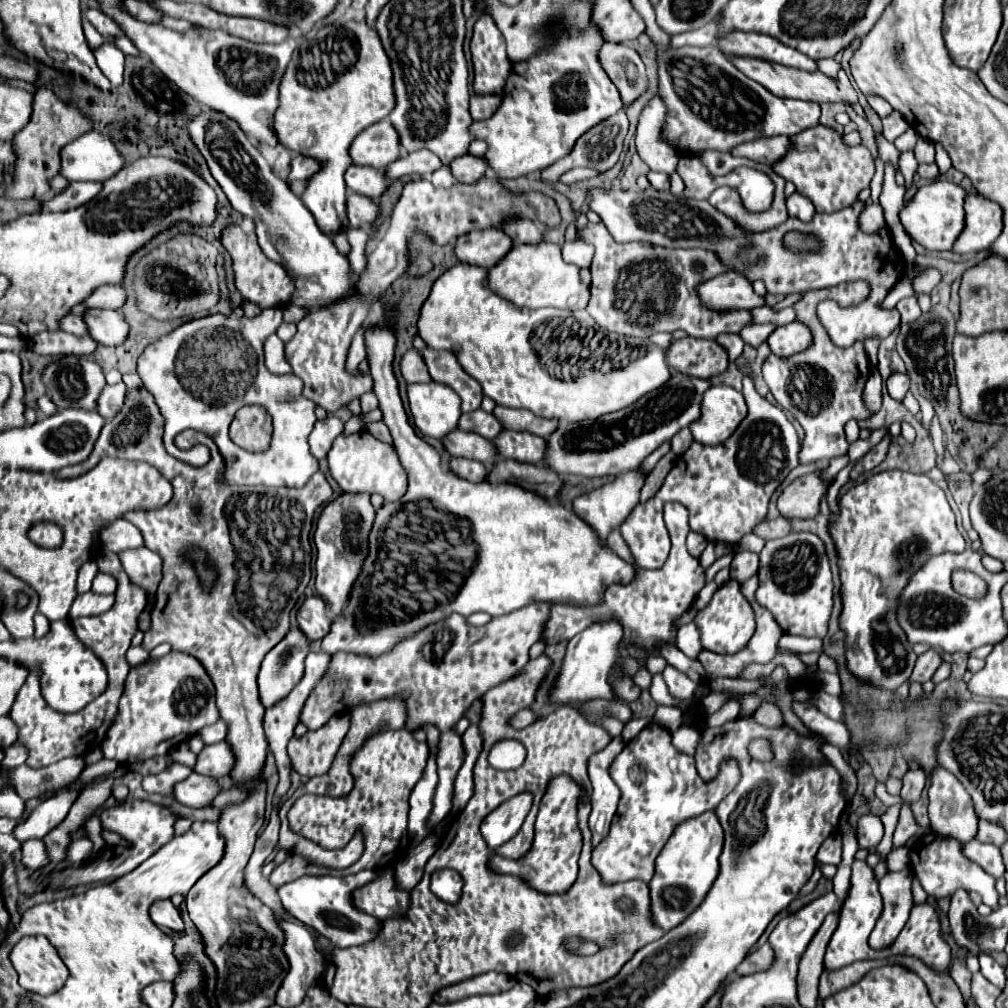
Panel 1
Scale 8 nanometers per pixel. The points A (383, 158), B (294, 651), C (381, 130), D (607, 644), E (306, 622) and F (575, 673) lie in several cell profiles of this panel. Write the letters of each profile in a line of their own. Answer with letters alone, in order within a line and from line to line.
A C
B
D F
E

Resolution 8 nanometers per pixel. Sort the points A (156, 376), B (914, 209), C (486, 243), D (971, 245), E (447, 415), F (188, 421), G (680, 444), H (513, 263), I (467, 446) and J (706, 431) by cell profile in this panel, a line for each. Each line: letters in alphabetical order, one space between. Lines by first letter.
A F
B
C
D
E
G
H
I
J

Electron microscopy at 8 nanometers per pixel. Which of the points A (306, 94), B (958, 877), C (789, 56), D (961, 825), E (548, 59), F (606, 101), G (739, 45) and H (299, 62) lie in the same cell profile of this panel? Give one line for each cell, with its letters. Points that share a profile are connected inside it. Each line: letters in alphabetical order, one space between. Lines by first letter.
A H
B
C G
D
E F

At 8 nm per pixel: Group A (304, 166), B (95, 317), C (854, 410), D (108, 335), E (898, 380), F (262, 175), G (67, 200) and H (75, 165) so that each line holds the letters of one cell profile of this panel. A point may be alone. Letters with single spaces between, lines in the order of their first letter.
A
B D
C
E
F
G
H

